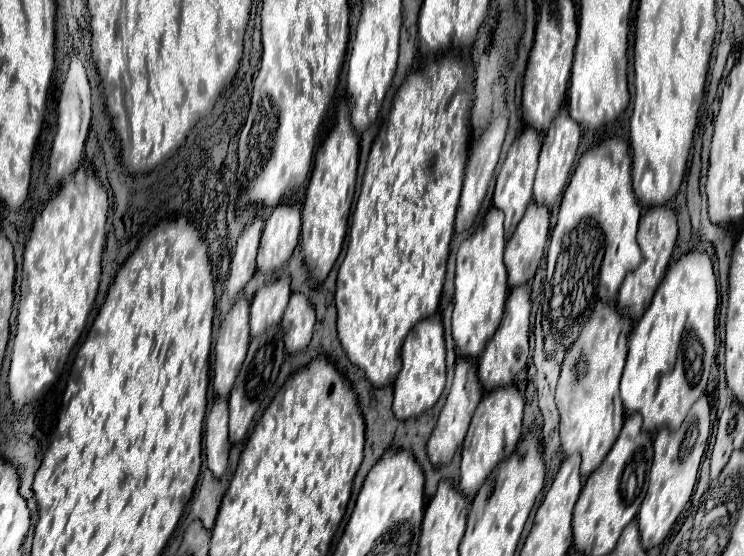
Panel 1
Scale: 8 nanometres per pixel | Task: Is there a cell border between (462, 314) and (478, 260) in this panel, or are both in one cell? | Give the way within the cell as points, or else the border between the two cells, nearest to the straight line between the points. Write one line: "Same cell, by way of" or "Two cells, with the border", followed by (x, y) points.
Same cell, by way of (462, 313)

